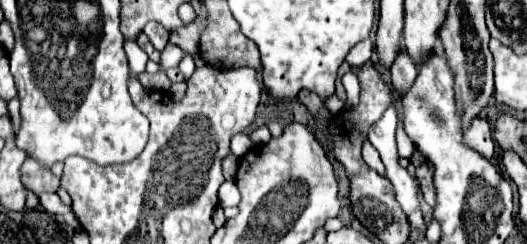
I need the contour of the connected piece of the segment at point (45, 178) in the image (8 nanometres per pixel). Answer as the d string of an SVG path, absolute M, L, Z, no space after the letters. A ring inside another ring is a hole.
M28 157L22 165L22 183L26 185L26 189L40 193L40 191L56 191L58 185L60 185L60 179L56 179L52 175L52 171L42 167L36 159ZM38 181L42 181L44 185L40 185L40 187L38 185L28 185L28 183L38 183Z

